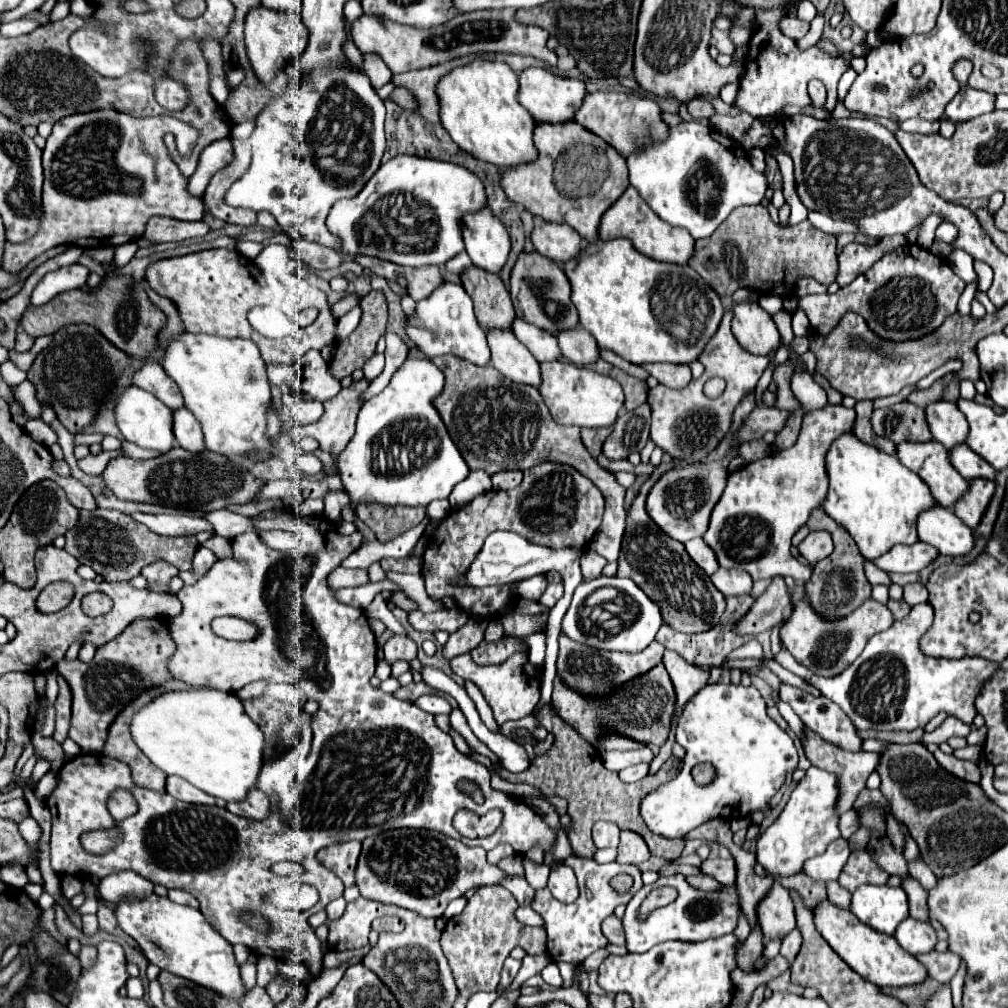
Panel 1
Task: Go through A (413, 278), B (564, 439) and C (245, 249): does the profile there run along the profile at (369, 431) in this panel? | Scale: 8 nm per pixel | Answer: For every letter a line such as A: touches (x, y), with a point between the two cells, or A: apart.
A: apart
B: touches (442, 420)
C: apart

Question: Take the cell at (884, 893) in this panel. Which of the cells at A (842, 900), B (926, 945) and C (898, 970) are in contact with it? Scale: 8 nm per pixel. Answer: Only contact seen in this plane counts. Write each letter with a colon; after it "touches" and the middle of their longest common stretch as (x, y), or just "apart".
A: touches (850, 900)
B: touches (898, 924)
C: touches (868, 924)

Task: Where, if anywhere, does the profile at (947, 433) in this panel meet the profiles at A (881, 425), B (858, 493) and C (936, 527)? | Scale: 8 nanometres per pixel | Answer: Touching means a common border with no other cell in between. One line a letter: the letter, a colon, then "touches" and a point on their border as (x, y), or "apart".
A: touches (927, 424)
B: apart
C: apart

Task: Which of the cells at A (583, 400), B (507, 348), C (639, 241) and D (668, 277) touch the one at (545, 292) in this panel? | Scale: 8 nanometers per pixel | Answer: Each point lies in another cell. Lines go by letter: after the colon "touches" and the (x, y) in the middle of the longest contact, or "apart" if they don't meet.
A: apart
B: apart
C: apart
D: touches (570, 294)

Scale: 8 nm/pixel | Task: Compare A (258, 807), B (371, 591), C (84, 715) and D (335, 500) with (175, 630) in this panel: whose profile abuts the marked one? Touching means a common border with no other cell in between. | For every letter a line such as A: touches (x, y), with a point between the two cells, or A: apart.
A: touches (244, 816)
B: touches (347, 603)
C: touches (173, 651)
D: touches (329, 520)

